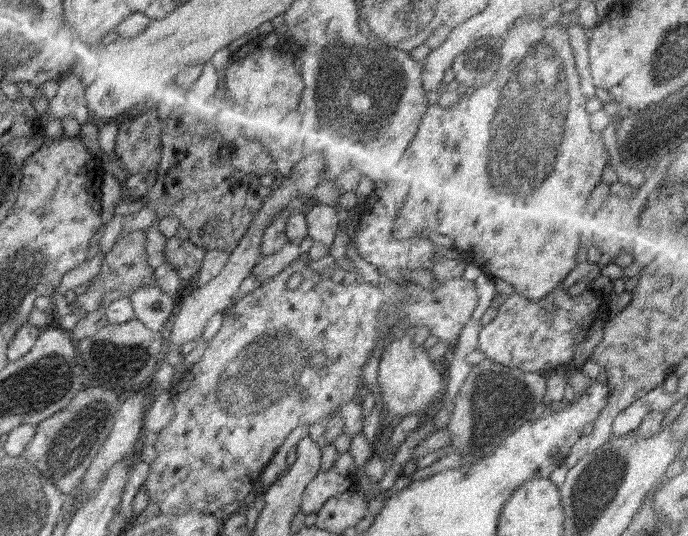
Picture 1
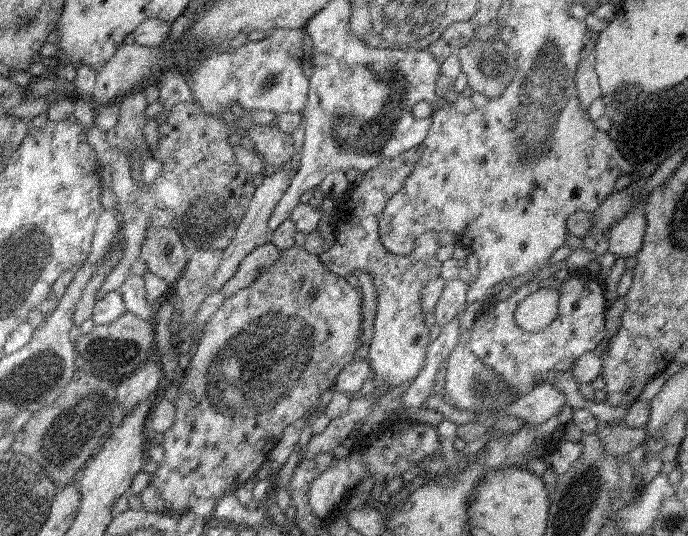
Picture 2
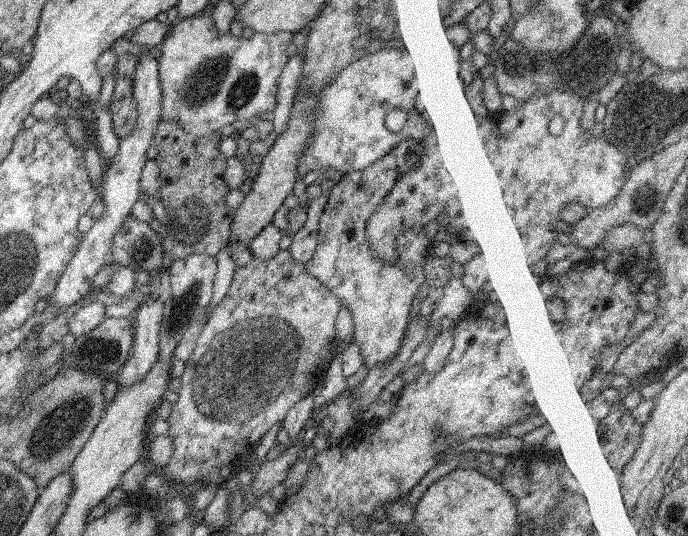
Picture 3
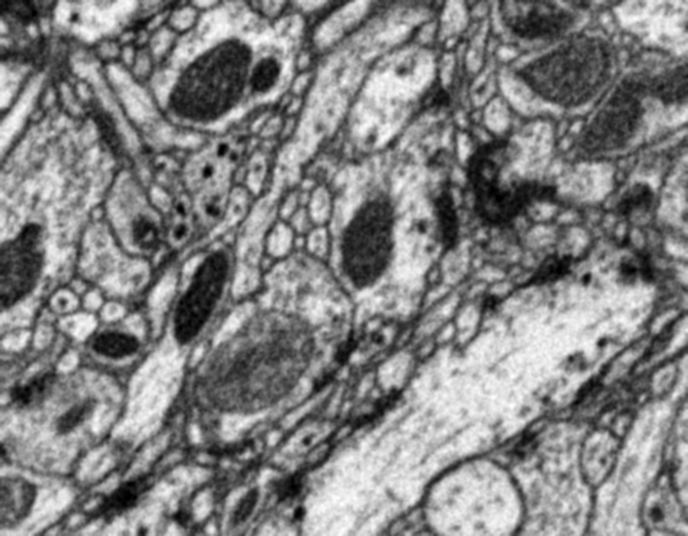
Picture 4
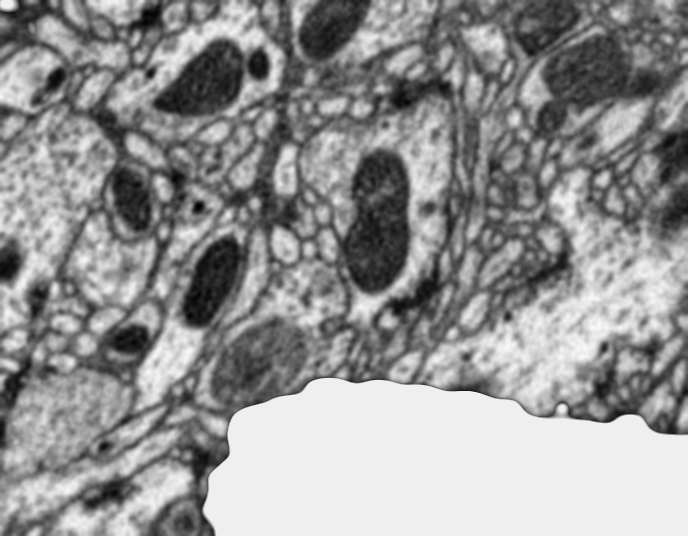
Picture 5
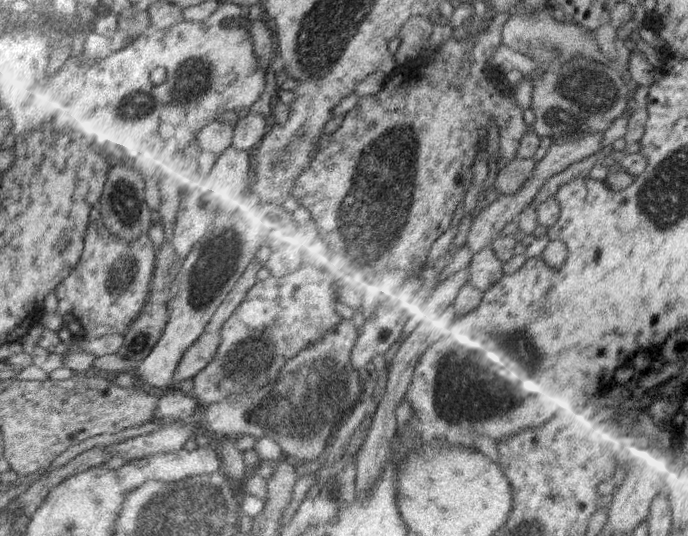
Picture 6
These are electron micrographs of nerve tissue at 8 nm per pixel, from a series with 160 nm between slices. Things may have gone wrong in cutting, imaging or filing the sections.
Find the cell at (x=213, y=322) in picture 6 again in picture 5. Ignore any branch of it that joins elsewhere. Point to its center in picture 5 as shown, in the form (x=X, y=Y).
(x=258, y=274)

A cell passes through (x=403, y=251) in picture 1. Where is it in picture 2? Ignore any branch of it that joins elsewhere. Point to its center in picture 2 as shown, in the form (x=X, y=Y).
(x=400, y=345)

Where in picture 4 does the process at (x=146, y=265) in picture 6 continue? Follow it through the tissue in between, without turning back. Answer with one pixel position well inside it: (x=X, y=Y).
(x=103, y=264)

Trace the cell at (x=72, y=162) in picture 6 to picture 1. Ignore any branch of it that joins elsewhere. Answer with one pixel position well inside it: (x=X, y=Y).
(x=50, y=232)

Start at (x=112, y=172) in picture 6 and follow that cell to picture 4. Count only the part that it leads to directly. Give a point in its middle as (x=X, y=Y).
(x=139, y=229)

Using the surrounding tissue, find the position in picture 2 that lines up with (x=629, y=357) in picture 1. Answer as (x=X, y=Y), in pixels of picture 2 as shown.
(x=621, y=354)

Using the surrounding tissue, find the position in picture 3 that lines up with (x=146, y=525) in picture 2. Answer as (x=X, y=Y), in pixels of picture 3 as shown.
(x=131, y=530)

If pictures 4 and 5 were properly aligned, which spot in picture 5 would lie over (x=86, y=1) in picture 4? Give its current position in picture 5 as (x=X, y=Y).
(x=100, y=0)

